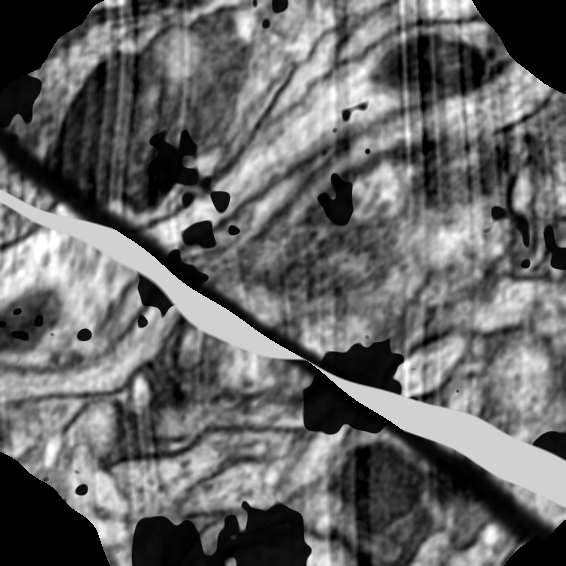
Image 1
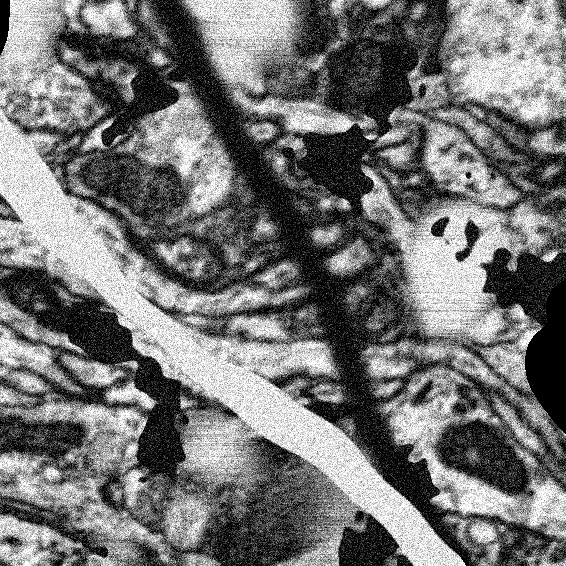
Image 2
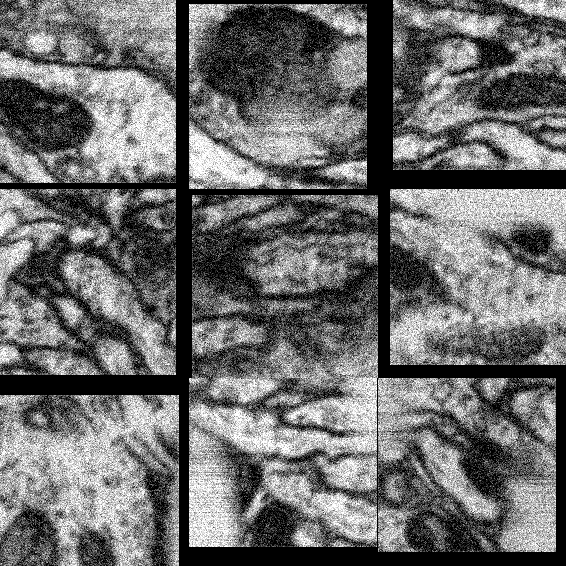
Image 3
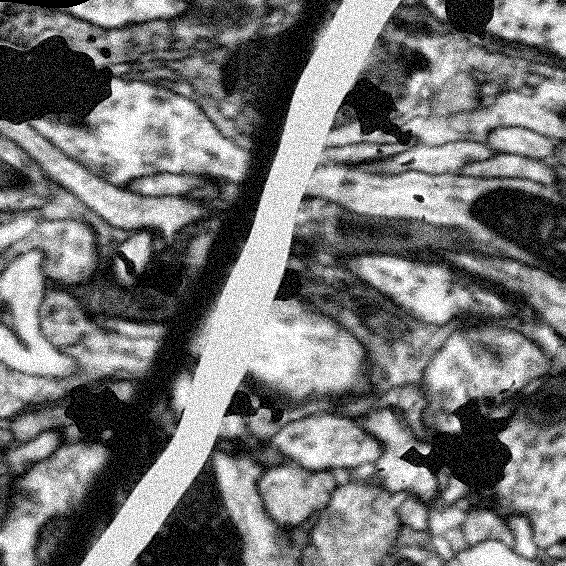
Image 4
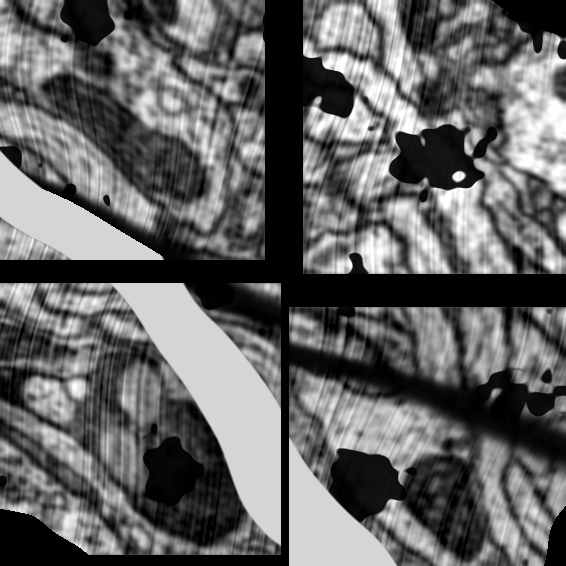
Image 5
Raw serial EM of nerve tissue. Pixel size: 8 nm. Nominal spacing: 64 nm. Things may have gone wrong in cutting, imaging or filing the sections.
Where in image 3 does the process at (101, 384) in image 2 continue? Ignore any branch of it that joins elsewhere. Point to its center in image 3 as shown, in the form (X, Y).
(467, 155)

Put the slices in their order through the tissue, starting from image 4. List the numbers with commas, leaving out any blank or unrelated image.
4, 1, 2, 3, 5

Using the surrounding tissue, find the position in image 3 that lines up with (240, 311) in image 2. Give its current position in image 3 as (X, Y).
(344, 236)

